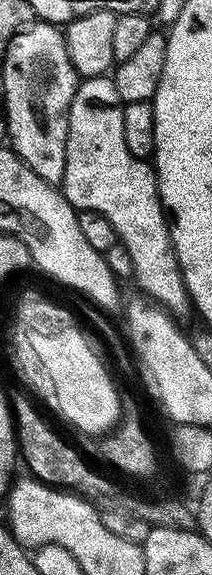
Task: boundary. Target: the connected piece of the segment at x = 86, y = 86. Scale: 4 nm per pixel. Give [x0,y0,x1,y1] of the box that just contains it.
[61,76,193,319]

